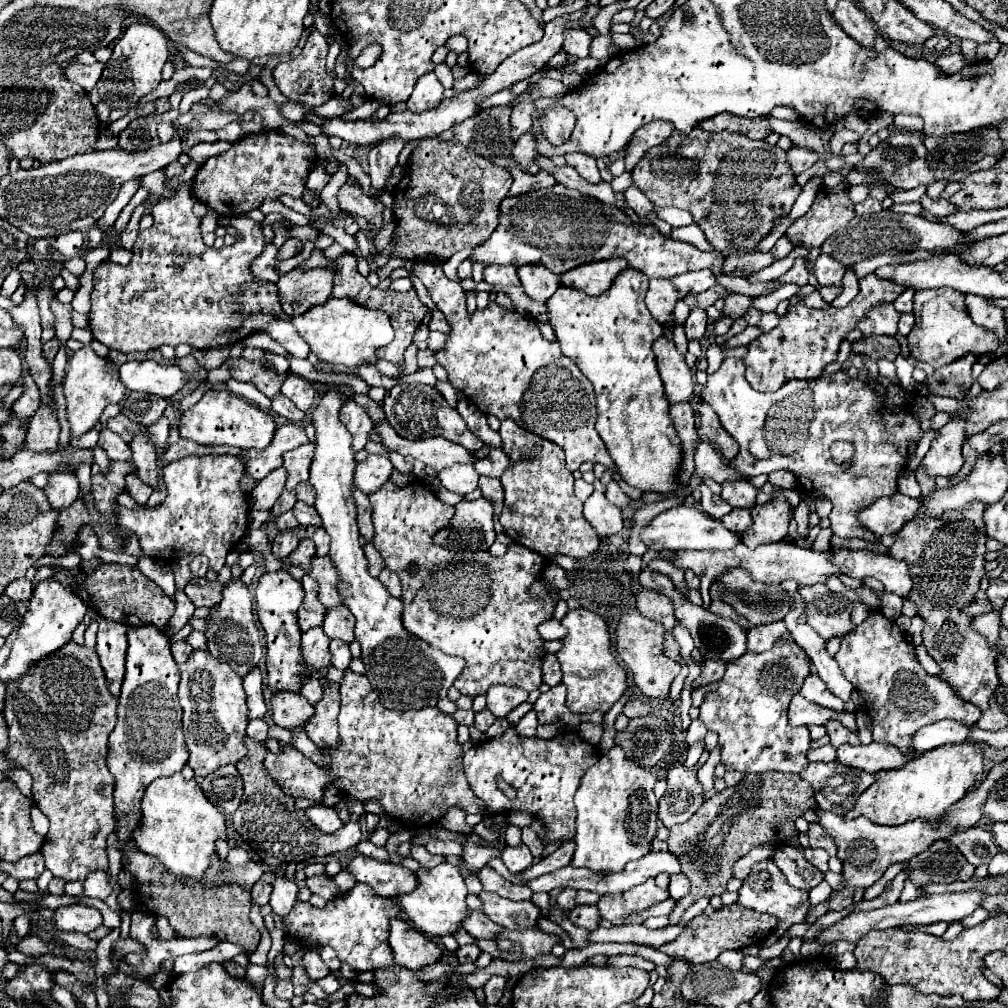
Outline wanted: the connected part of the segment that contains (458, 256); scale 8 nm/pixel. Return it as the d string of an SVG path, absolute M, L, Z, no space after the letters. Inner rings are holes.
M466 248L454 254L450 259L443 262L442 269L444 274L453 281L460 282L457 275L457 267L458 265L466 259L470 259L472 255L472 248Z

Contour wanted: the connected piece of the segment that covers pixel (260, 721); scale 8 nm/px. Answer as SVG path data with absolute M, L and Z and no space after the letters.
M256 718L256 720L250 720L248 722L248 728L246 728L246 734L260 740L260 742L266 742L268 738L268 724L264 718Z

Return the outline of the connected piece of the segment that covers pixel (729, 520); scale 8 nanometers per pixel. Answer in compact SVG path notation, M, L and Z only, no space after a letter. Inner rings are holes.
M734 508L732 512L728 512L726 516L722 516L722 524L726 528L732 528L734 532L744 532L746 528L750 528L752 524L752 516L748 508Z

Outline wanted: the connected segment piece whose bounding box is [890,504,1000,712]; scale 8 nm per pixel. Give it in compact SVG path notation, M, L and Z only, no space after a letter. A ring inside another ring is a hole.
M976 504L976 508L966 508L964 512L948 512L948 516L940 516L940 520L910 520L900 534L896 534L890 556L906 560L910 566L914 588L908 598L918 604L918 616L926 622L922 644L942 668L940 680L944 680L956 696L986 712L988 700L1000 684L994 664L996 654L988 648L984 636L968 628L972 618L960 612L960 608L974 598L978 582L984 578L986 532L982 512L984 508Z

